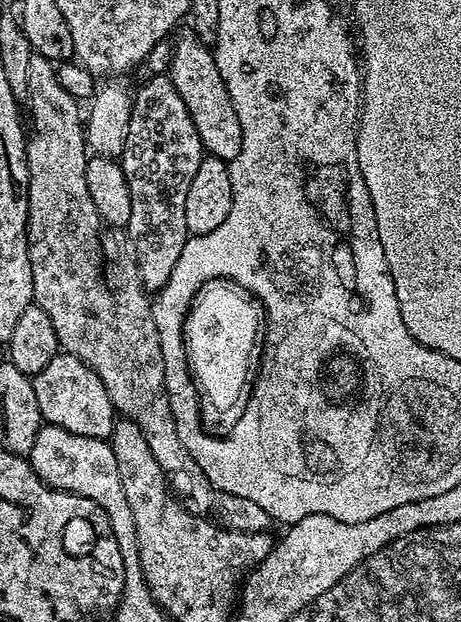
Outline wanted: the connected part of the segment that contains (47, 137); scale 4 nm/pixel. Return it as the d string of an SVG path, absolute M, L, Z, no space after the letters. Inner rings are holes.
M36 52L30 53L25 98L29 102L27 122L31 129L27 134L25 155L29 169L27 244L31 256L33 301L39 308L43 308L43 312L47 312L47 316L51 316L58 347L64 353L83 360L83 364L90 366L99 376L99 380L103 380L103 388L107 388L107 396L114 411L121 418L130 418L143 432L147 446L151 448L151 456L155 456L166 475L186 474L197 485L176 487L175 490L176 495L186 501L185 507L190 514L208 517L222 529L249 534L266 533L273 525L270 514L251 500L210 486L205 474L197 466L197 461L189 455L187 448L183 448L179 440L175 416L171 416L171 404L165 391L163 352L159 344L159 328L155 328L153 302L141 281L141 274L137 271L136 257L123 241L122 235L120 238L117 235L120 233L114 227L105 224L99 216L99 208L95 208L95 200L91 200L91 192L87 192L87 147L83 110L82 107L81 110L77 107L76 100L69 95L68 88L61 83L53 66L56 66L54 59L44 58Z

